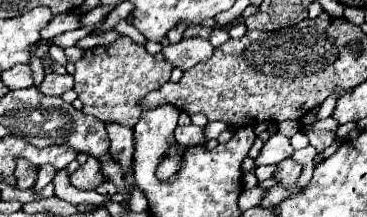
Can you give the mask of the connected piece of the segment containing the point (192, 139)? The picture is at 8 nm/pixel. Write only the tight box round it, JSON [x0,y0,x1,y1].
[174,125,206,145]

